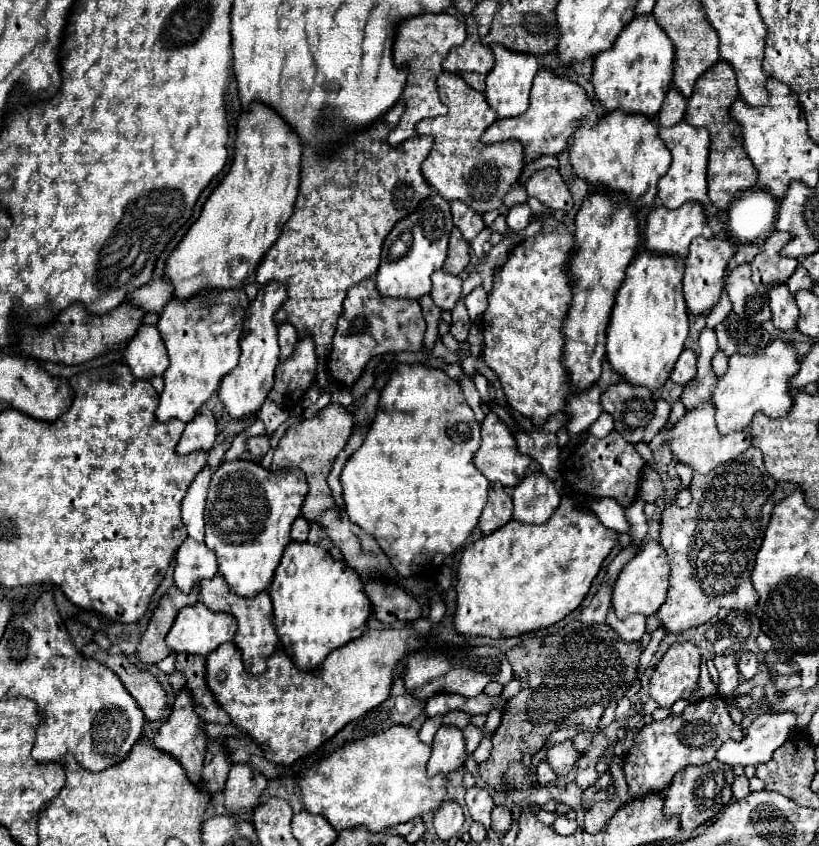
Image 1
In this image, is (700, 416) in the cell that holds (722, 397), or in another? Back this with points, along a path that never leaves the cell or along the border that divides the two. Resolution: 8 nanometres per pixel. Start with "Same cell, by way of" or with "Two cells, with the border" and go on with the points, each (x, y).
Two cells, with the border (710, 400), (713, 402), (714, 410), (716, 410), (715, 419), (717, 422), (717, 427), (719, 428), (719, 431), (721, 431), (722, 434), (748, 429)

